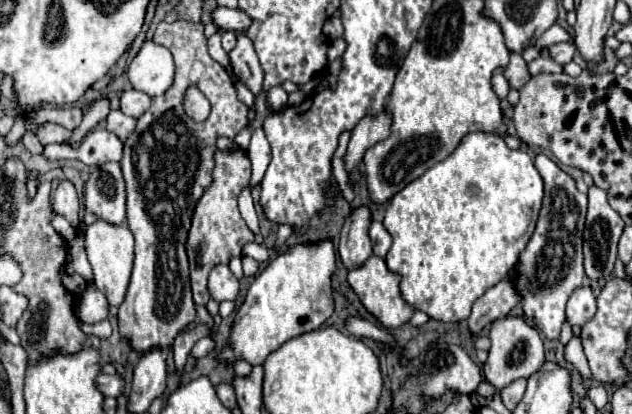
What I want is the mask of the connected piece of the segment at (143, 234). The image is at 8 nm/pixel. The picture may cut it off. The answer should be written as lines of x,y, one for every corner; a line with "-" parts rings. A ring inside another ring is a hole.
161,21
155,29
153,39
155,43
165,45
173,53
175,83
161,97
151,99
151,107
137,119
135,131
127,137
123,147
123,159
119,161
127,183
127,225
135,237
135,265
133,265
127,297
119,307
119,331
121,337
127,341
127,345
141,355
151,349
171,347
177,333
189,327
189,323
193,323
195,319
195,303
191,299
191,287
189,287
189,263
185,257
187,255
185,241
187,241
193,209
201,199
201,193
205,193
205,189
213,183
211,173
213,173
213,151
215,151
217,137
229,137
233,141
235,135
241,133
251,123
247,117
249,107
237,99
231,77
207,53
207,37
203,35
201,23
-
189,87
197,87
211,103
211,113
201,123
195,123
183,111
183,95
185,89

